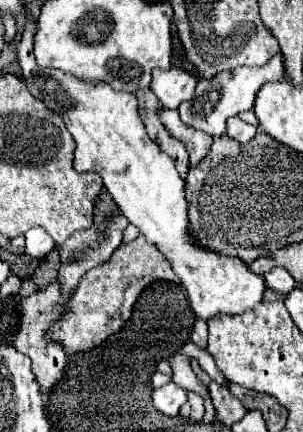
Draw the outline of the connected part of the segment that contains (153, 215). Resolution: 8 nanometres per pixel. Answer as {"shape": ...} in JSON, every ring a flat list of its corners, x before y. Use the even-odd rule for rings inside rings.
{"shape":[[26,21,16,45,16,57,22,69,22,79,26,81,28,91,36,97,42,99,46,103,48,109,60,113,62,121,66,123,68,131,72,133,74,141,76,141,76,151,74,151,74,169,84,173,84,171,94,171,102,177,104,187,108,189,108,193,112,195,112,199,116,201,116,205,120,207,122,215,128,219,128,223,138,227,138,233,142,237,146,237,148,243,156,245,156,249,160,253,164,253,164,257,170,261,174,273,178,275,178,279,182,281,182,285,188,291,190,303,194,313,200,319,210,319,218,313,244,313,246,309,254,309,254,305,264,301,264,293,266,293,266,285,264,285,264,277,262,275,254,275,250,273,250,267,240,261,238,257,228,257,222,253,214,253,210,249,206,249,204,245,198,245,198,239,194,235,190,235,190,223,188,223,188,201,186,201,186,187,184,187,184,179,178,175,174,161,158,149,158,145,154,141,150,141,144,123,138,117,138,101,136,95,132,93,124,93,124,91,116,91,116,99,114,99,114,89,106,83,100,85,88,85,72,75,54,71,54,69,42,69,36,61,34,61,34,33,36,33,36,21]]}

